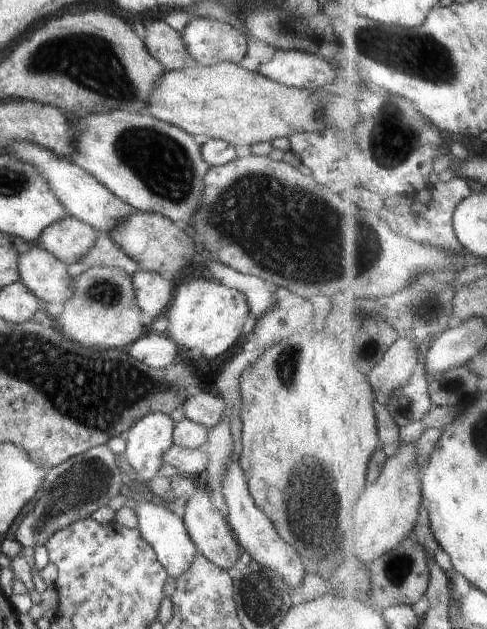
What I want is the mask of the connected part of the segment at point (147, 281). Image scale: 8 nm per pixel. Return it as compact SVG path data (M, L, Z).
M142 269L131 277L134 297L141 311L153 318L162 315L173 297L175 283L168 281L159 273Z

